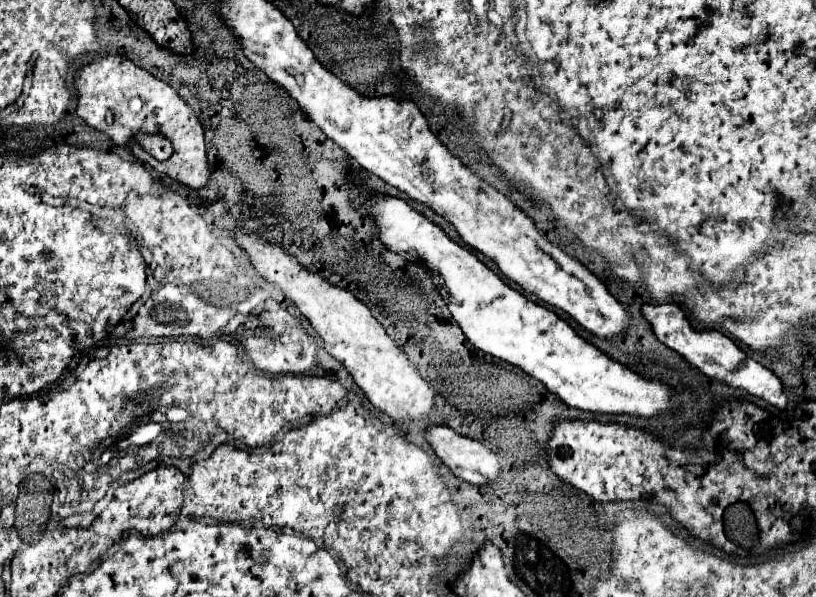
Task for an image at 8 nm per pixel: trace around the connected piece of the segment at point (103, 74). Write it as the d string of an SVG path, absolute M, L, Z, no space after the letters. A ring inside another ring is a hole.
M107 54L91 64L83 66L75 74L75 94L77 94L77 116L81 116L89 126L105 132L119 146L129 146L133 154L153 166L157 172L171 176L173 180L189 188L205 188L209 182L209 164L205 154L203 126L193 114L193 110L183 102L183 98L165 82L157 80L147 70L135 66L129 58L121 54ZM139 132L163 134L173 144L173 156L165 162L155 160L141 146L133 146L131 140Z

